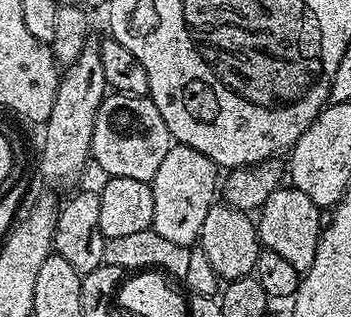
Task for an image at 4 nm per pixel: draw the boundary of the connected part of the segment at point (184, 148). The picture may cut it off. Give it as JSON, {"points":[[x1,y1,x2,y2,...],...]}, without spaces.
{"points":[[180,143,170,144,159,171,152,179,155,211,151,228,172,243,193,247,198,244,203,231,203,219,219,197,219,167,203,151]]}

